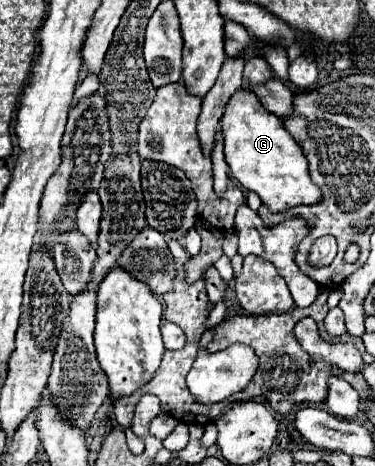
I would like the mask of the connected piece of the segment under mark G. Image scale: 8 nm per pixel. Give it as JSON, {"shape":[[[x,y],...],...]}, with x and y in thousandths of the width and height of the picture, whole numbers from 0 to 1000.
{"shape":[[[637,191],[611,221],[600,225],[600,247],[589,255],[595,273],[595,294],[600,294],[600,345],[616,363],[616,376],[659,406],[691,418],[691,427],[728,453],[728,457],[755,457],[771,453],[792,440],[835,440],[861,427],[856,406],[829,388],[824,363],[819,363],[819,341],[808,333],[808,320],[787,307],[787,298],[760,281],[755,264],[744,251],[723,247],[691,212],[669,195]]]}

